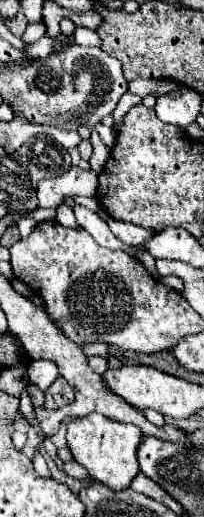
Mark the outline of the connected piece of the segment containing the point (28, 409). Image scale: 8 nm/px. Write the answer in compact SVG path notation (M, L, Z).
M26 387L22 390L22 393L20 396L20 407L19 407L19 409L24 414L24 416L26 417L28 423L31 426L33 426L36 429L36 431L38 432L39 437L41 438L40 445L42 445L46 435L41 430L41 428L40 428L40 426L39 426L39 424L35 418L34 406L31 402L29 392L28 392Z

